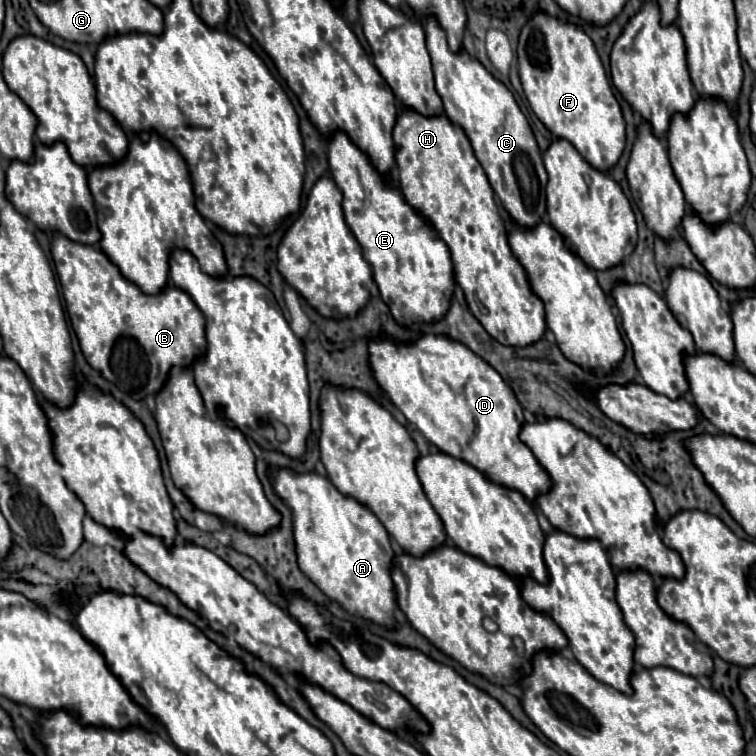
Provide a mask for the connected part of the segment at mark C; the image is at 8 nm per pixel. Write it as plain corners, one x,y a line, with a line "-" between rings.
436,15
426,17
424,31
426,47
432,57
436,91
442,97
444,113
468,135
474,155
484,167
488,181
508,215
522,227
534,227
546,219
546,171
536,137
514,95
464,47
460,47
456,53
450,51
446,33
440,27

